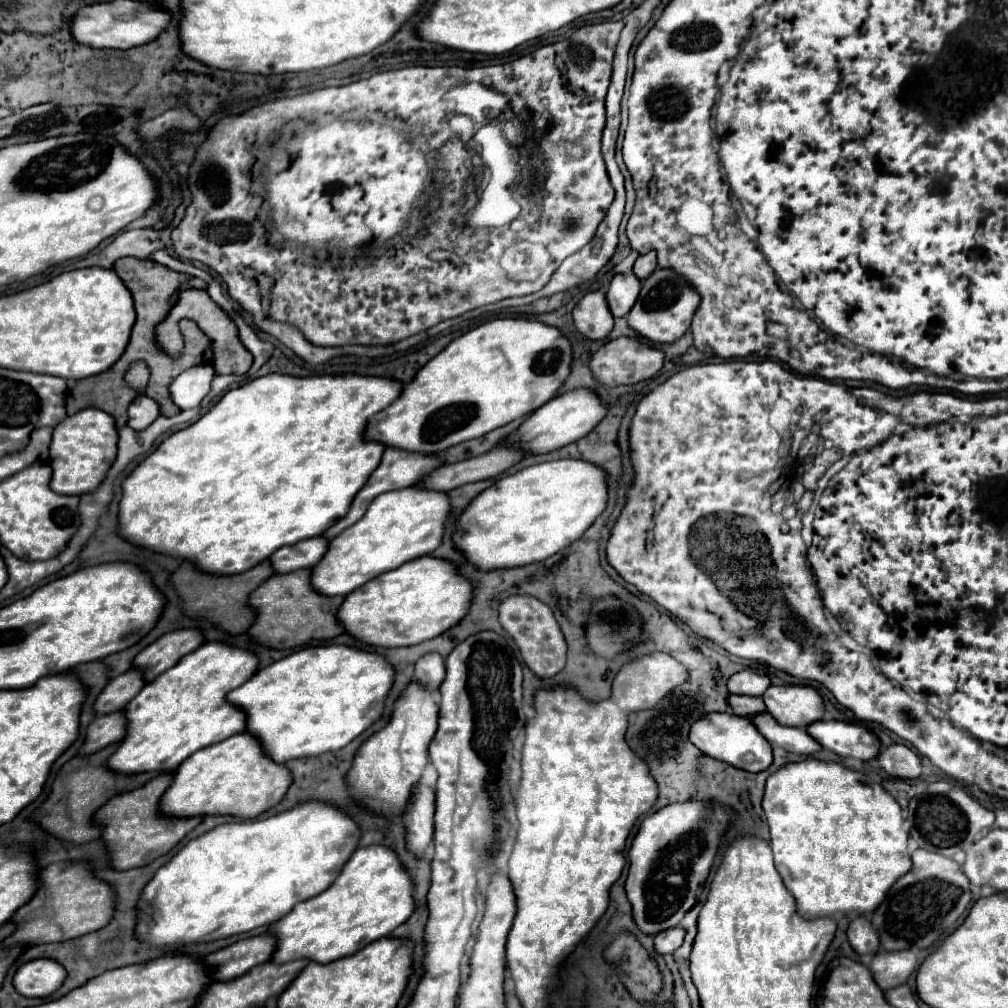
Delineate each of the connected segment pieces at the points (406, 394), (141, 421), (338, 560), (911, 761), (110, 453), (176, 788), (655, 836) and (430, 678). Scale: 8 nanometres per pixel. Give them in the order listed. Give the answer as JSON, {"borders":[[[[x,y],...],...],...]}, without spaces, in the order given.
{"borders":[[[[503,318],[485,322],[455,338],[445,350],[431,358],[415,374],[415,378],[403,386],[401,396],[391,406],[369,418],[363,436],[369,442],[379,442],[383,446],[393,446],[407,452],[437,454],[461,442],[485,436],[487,432],[517,418],[529,416],[555,396],[569,376],[569,366],[571,344],[561,334],[561,330],[535,320]]],[[[137,396],[131,404],[129,404],[129,420],[127,426],[133,430],[143,430],[147,428],[151,422],[155,422],[155,418],[159,416],[159,406],[155,400],[147,398],[147,396]]],[[[409,486],[407,490],[391,490],[391,494],[379,494],[379,498],[371,502],[367,514],[359,522],[355,522],[355,526],[349,526],[329,542],[325,556],[311,570],[313,590],[317,590],[323,596],[347,596],[349,592],[363,586],[371,578],[433,552],[441,544],[443,524],[447,516],[449,516],[449,498],[447,494],[439,494],[435,490],[419,490],[415,486]]],[[[891,744],[887,748],[881,748],[877,760],[889,776],[903,780],[915,780],[921,776],[921,758],[903,744]]],[[[85,408],[73,416],[67,416],[63,422],[55,426],[49,448],[51,470],[53,470],[49,484],[51,490],[73,496],[95,490],[105,478],[105,472],[111,468],[115,454],[117,454],[117,430],[113,418],[107,412],[97,408]]],[[[241,732],[237,736],[231,736],[223,740],[221,744],[213,744],[209,748],[203,748],[189,756],[177,770],[171,786],[165,790],[165,794],[159,800],[159,814],[171,816],[171,818],[191,818],[191,816],[241,816],[241,818],[257,818],[265,810],[279,804],[279,800],[285,796],[287,788],[291,784],[291,774],[285,766],[277,766],[271,762],[265,754],[259,742],[251,740],[247,732]]],[[[703,802],[669,804],[641,822],[629,850],[631,866],[625,890],[637,928],[643,934],[659,934],[655,936],[657,954],[673,954],[683,944],[683,928],[679,928],[679,922],[697,904],[727,824],[729,818],[723,810],[711,810]]],[[[429,652],[429,654],[421,656],[415,662],[415,678],[419,682],[427,684],[431,690],[437,690],[445,678],[443,656],[439,656],[439,652]]]]}

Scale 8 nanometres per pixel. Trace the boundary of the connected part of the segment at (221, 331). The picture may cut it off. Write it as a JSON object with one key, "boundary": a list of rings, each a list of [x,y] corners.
{"boundary":[[[183,290],[179,294],[177,304],[169,310],[167,318],[163,322],[159,322],[157,328],[155,328],[155,344],[161,350],[165,350],[165,344],[173,342],[173,330],[177,330],[177,322],[181,318],[189,318],[189,320],[197,322],[201,332],[211,340],[213,368],[215,368],[217,376],[221,376],[221,374],[245,374],[251,368],[253,358],[251,358],[251,354],[247,350],[243,350],[243,344],[239,342],[239,336],[237,336],[233,320],[209,298],[209,294],[205,290]]]}

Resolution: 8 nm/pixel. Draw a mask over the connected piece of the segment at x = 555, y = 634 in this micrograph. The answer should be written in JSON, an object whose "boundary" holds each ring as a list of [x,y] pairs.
{"boundary":[[[515,594],[515,596],[507,596],[505,604],[499,604],[499,622],[503,626],[503,630],[515,640],[515,644],[521,650],[521,656],[525,660],[525,664],[541,678],[551,678],[555,676],[559,670],[563,670],[565,666],[565,652],[567,652],[567,644],[563,638],[563,632],[551,612],[551,608],[547,604],[543,604],[541,600],[533,598],[533,596],[523,596],[523,594]]]}

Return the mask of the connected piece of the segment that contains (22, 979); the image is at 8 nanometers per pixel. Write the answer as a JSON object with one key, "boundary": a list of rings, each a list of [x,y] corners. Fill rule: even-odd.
{"boundary":[[[49,958],[31,960],[19,966],[13,976],[13,986],[21,996],[45,998],[53,994],[65,980],[65,968]]]}

